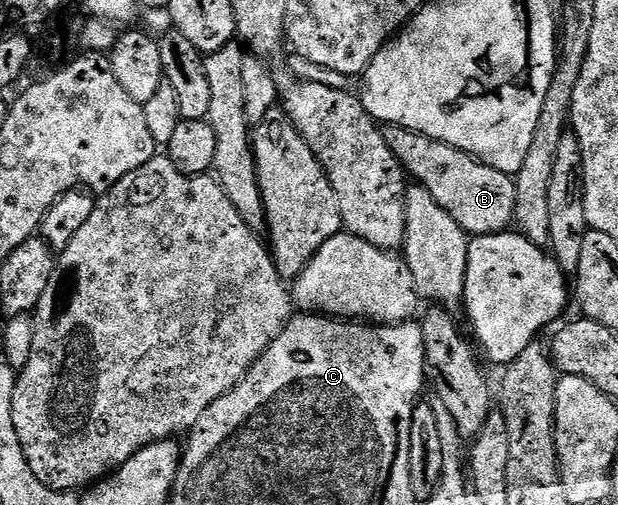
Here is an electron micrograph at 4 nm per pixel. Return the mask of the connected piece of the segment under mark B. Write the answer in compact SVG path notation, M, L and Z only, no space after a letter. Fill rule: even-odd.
M388 126L384 130L384 139L390 144L394 156L405 171L411 177L413 174L416 177L415 181L431 192L434 200L438 200L438 204L442 204L442 208L446 208L454 216L454 220L458 220L458 224L469 236L503 234L511 227L508 225L513 225L516 216L516 180L513 175L498 172L498 168L490 168L485 162L475 158L473 154L467 154L453 146L435 142L425 134L419 134L401 126Z

